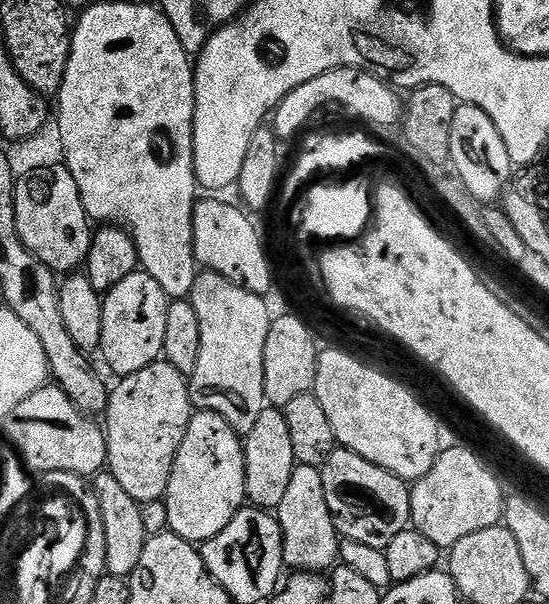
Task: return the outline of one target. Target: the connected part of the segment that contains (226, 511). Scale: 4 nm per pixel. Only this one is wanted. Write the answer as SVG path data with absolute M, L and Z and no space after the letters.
M198 411L191 416L188 431L184 431L184 443L180 443L180 451L176 455L176 463L172 467L172 479L168 479L168 491L164 498L168 507L169 532L180 535L185 541L201 543L212 539L212 535L220 535L228 523L247 504L244 487L244 451L243 438L220 415Z

